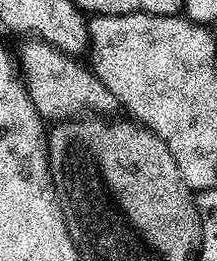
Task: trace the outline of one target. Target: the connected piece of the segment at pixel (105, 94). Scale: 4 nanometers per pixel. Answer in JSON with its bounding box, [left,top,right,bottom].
[19,41,119,121]

